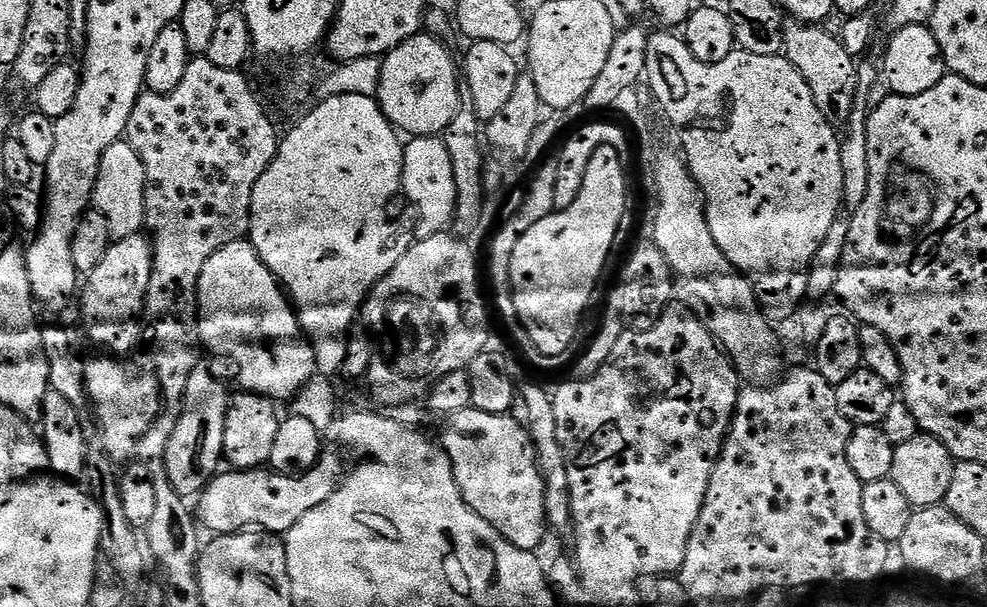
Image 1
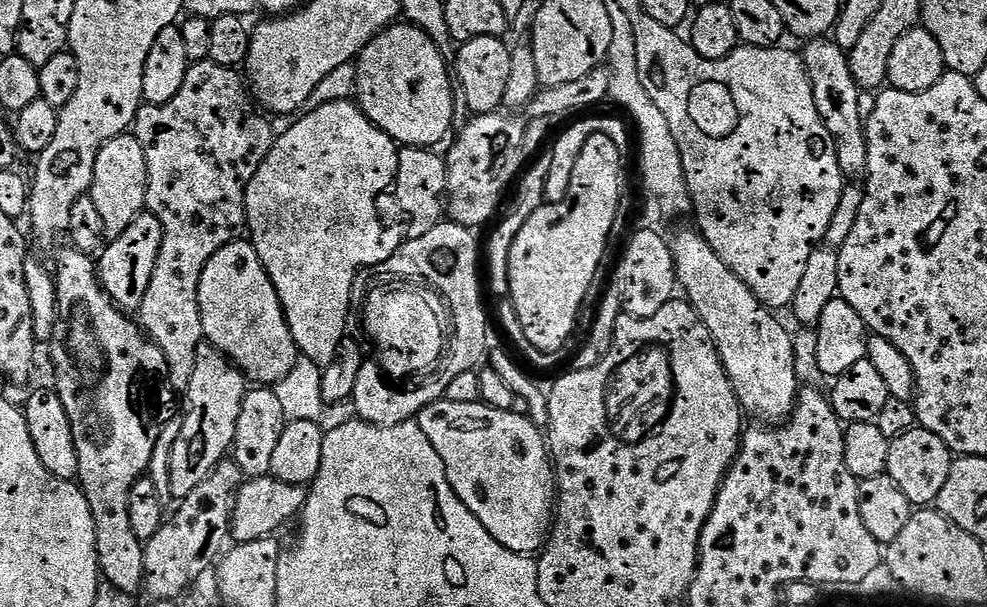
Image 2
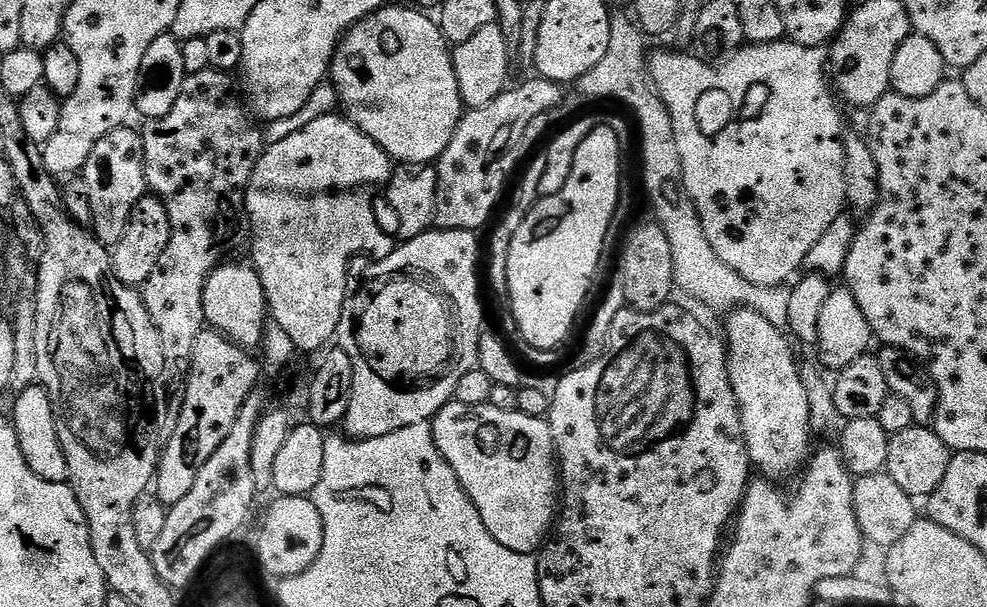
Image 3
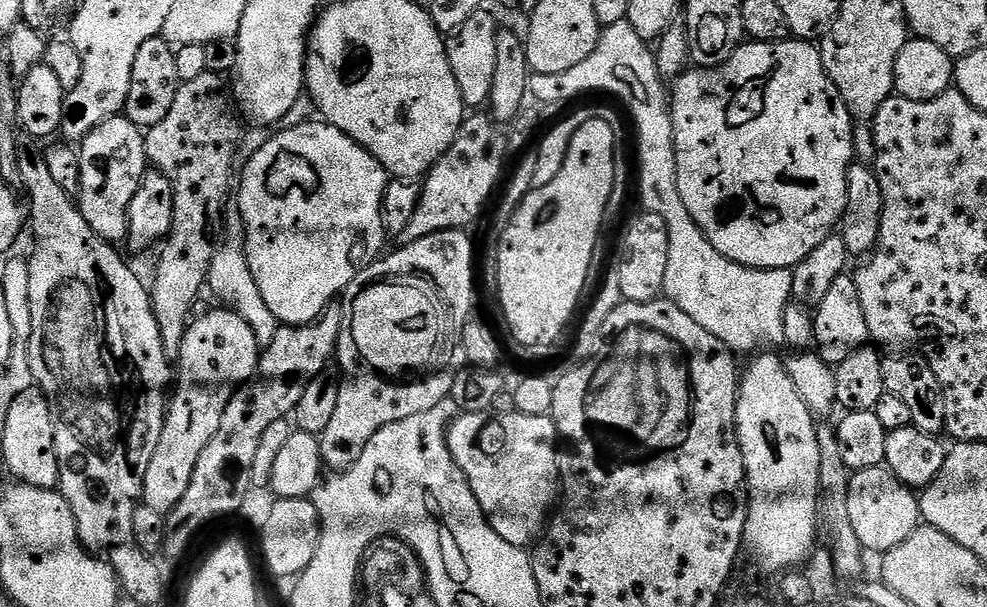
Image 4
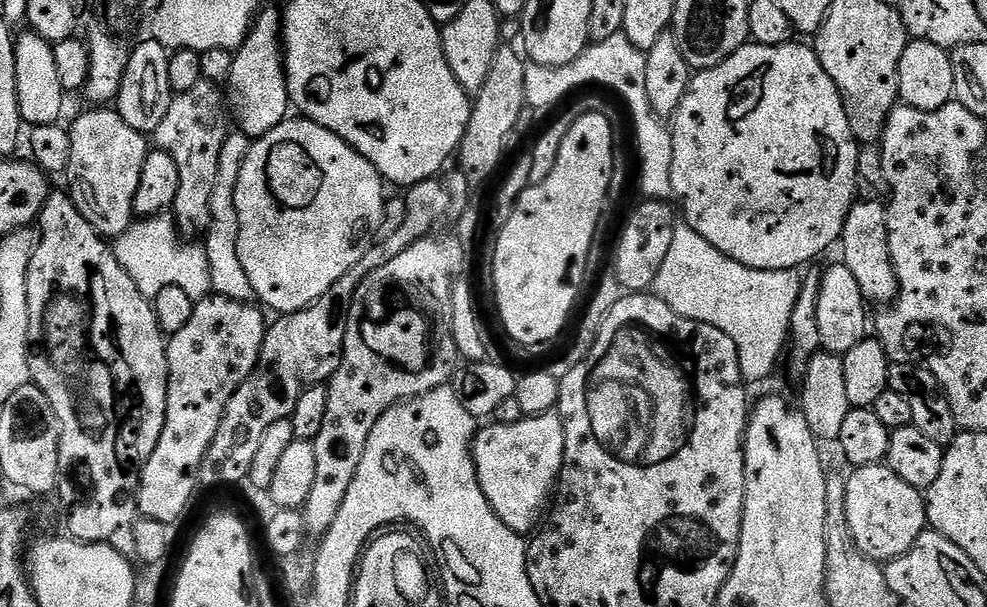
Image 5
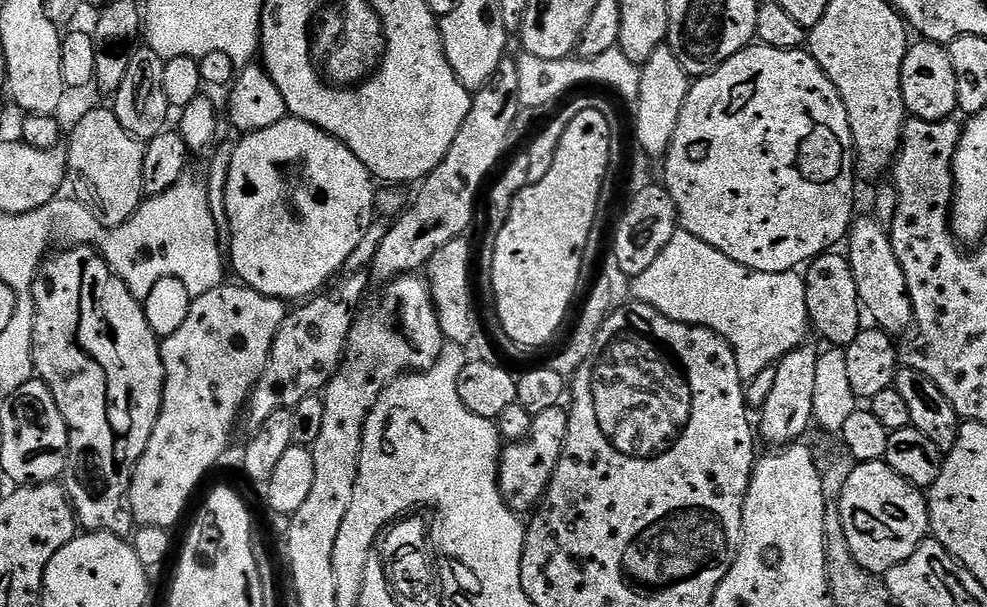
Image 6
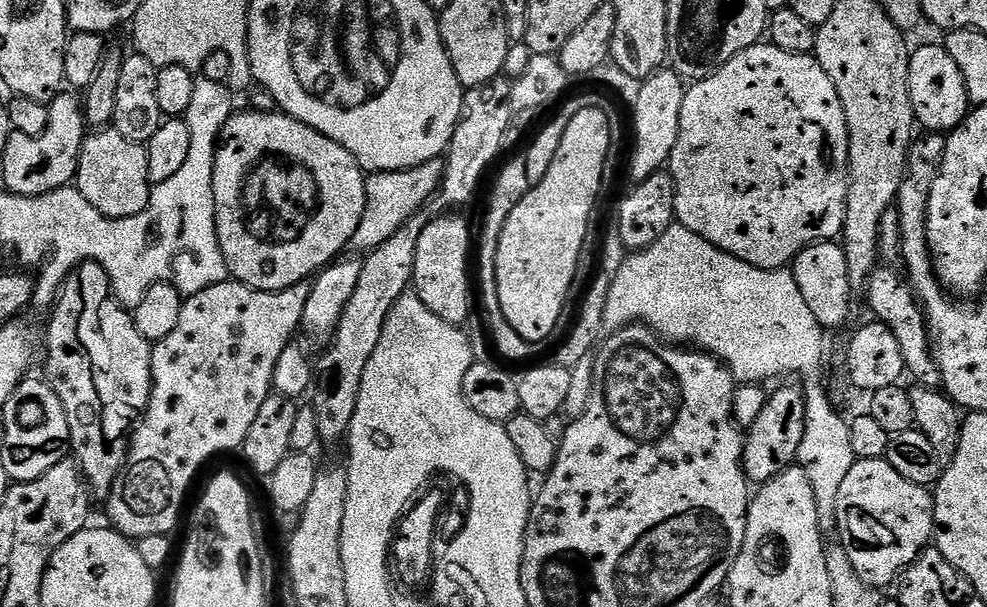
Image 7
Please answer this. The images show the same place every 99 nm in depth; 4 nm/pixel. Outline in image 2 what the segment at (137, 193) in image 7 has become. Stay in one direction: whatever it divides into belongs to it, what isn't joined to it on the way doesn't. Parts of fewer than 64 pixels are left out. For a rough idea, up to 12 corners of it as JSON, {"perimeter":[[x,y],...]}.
{"perimeter":[[135,135],[110,138],[90,193],[118,239],[145,211],[146,154]]}

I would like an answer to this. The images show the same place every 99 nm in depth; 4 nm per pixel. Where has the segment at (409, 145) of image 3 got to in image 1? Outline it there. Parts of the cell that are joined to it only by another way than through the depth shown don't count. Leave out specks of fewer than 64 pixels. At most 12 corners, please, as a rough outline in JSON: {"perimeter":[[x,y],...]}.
{"perimeter":[[417,34],[380,60],[378,103],[401,133],[440,136],[458,64]]}

